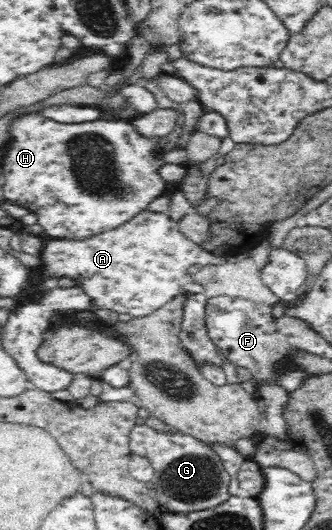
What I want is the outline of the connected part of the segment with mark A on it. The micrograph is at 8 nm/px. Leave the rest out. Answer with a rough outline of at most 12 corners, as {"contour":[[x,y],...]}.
{"contour":[[168,214],[84,240],[45,237],[44,280],[95,312],[148,316],[218,265]]}

